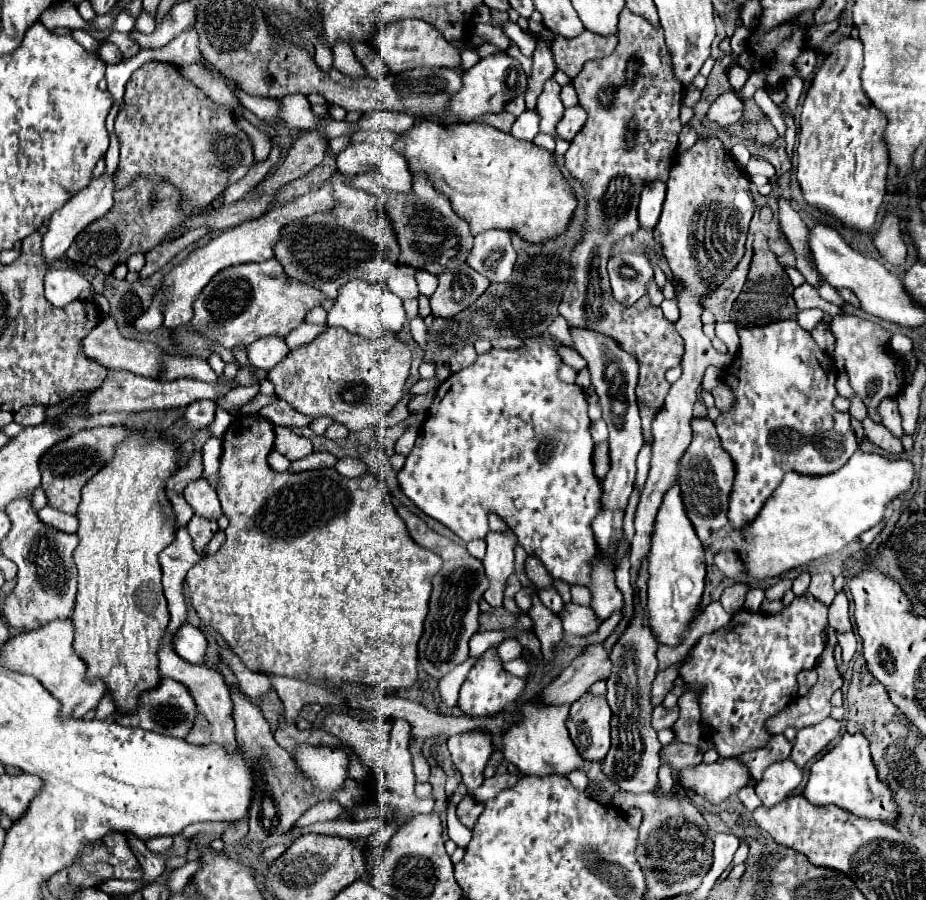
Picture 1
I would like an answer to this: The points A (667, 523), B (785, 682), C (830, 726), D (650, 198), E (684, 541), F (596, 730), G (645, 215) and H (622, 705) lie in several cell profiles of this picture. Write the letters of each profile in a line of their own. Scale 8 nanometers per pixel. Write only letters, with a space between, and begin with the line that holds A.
A E
B
C
D G
F
H

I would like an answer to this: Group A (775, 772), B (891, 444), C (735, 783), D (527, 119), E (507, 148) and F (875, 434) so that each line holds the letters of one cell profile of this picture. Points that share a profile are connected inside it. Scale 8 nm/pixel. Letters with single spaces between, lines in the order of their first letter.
A
B F
C
D
E

